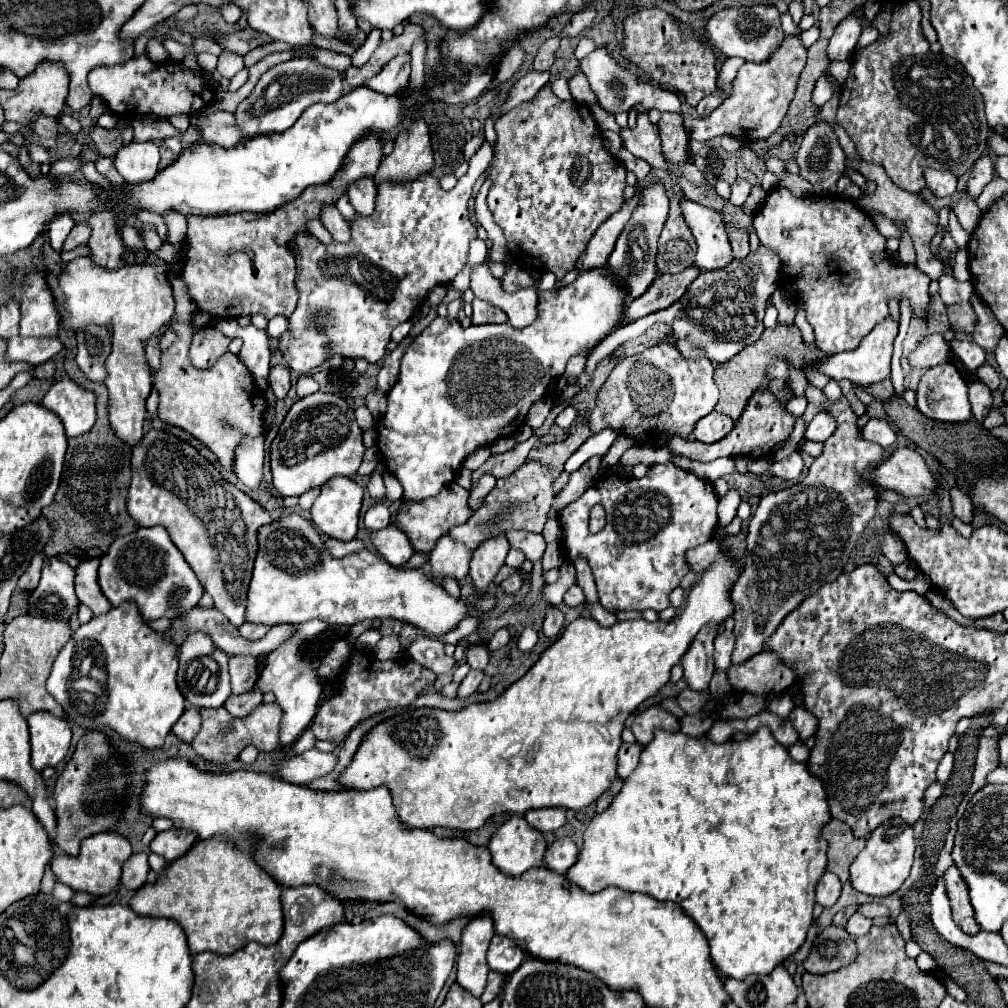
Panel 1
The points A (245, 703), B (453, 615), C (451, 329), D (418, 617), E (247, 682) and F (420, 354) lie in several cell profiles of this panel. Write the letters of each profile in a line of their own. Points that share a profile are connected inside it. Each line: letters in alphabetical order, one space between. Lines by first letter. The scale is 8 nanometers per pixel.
A
B D
C F
E

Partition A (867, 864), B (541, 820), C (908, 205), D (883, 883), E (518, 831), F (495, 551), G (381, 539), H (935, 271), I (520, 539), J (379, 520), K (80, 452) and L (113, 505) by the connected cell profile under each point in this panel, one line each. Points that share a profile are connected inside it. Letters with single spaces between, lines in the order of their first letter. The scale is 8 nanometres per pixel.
A D
B
C H
E
F
G
I
J
K L

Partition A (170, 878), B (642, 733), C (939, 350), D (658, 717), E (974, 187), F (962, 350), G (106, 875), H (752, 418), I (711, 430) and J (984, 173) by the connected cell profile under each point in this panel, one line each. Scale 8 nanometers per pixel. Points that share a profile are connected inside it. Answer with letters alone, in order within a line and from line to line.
A
B D
C
E J
F
G
H
I

